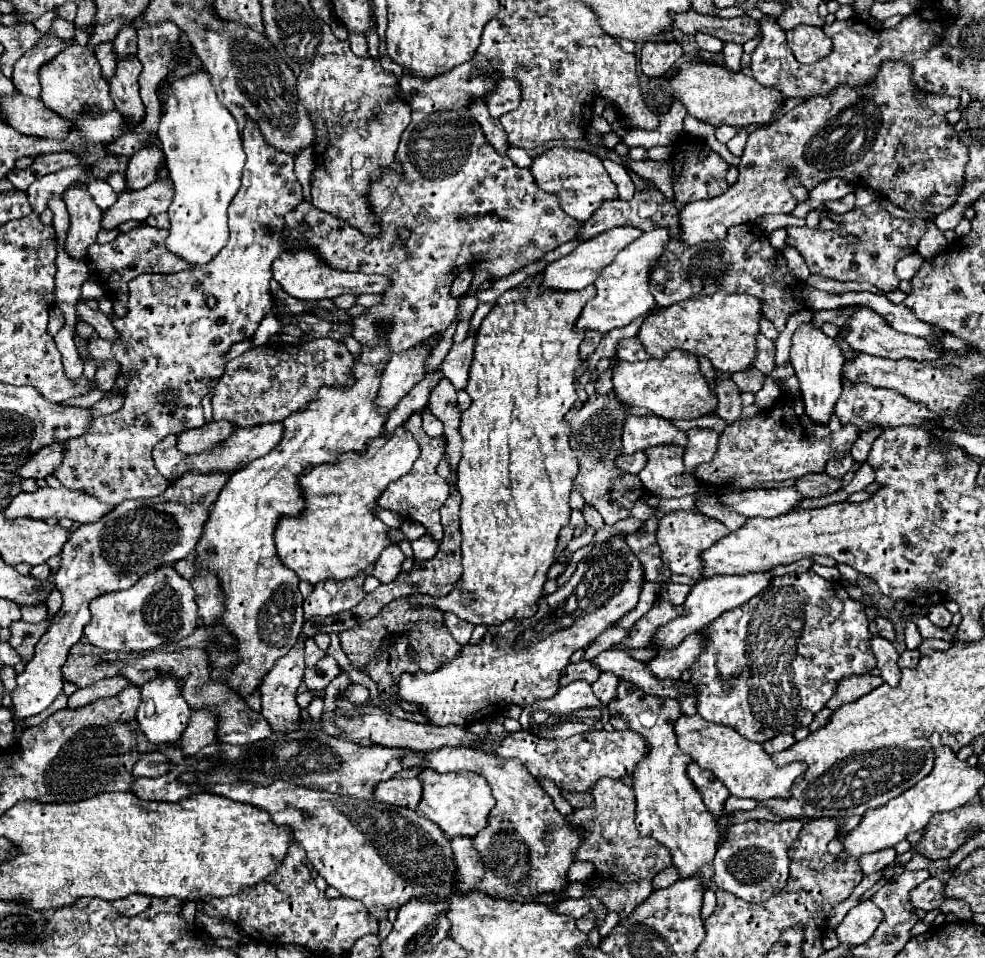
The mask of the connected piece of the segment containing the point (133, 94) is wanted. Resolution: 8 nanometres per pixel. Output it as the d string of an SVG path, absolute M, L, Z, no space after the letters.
M123 56L117 60L117 70L109 80L111 98L115 102L115 110L119 110L133 126L143 120L145 106L139 98L137 78L143 66L137 56Z

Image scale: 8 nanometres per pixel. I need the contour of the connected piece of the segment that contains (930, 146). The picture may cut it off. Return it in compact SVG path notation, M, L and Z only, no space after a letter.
M885 62L877 74L875 84L867 84L863 88L837 88L831 96L811 98L803 104L789 110L781 120L771 126L751 130L747 138L747 146L741 154L739 162L739 178L729 190L711 200L699 200L695 204L687 204L681 214L681 230L683 242L699 244L711 240L723 240L727 236L727 228L731 224L755 222L765 214L787 214L795 208L795 198L789 194L785 186L785 176L791 168L797 170L801 184L813 190L817 184L829 178L843 178L851 186L863 186L873 190L875 194L889 198L891 204L909 210L909 212L927 212L939 214L947 210L957 196L957 190L965 181L965 165L969 160L965 144L959 144L959 136L955 136L953 126L947 122L945 114L959 106L959 98L949 96L921 96L911 84L911 66L905 62Z

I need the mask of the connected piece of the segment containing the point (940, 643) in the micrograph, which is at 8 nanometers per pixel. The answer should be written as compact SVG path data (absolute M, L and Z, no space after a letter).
M925 638L925 640L921 640L921 644L919 644L917 650L923 656L923 654L929 654L929 652L947 650L947 648L951 648L951 642L945 642L945 640L939 640L939 638Z

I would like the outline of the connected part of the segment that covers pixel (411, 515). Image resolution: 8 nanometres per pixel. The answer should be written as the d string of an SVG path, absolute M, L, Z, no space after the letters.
M411 414L409 420L403 424L403 428L407 428L407 432L411 432L417 438L417 442L421 446L421 454L415 460L415 468L411 468L411 472L401 476L397 482L391 482L385 488L385 492L379 496L377 504L381 508L397 512L405 520L423 524L425 530L427 530L427 536L431 536L437 544L441 544L443 530L441 530L441 522L439 522L439 508L445 504L445 500L451 494L451 490L449 490L447 480L441 478L435 472L435 468L437 468L437 464L439 464L439 460L441 460L441 456L445 452L445 440L443 438L431 438L431 436L427 436L423 432L423 428L421 428L421 414Z

